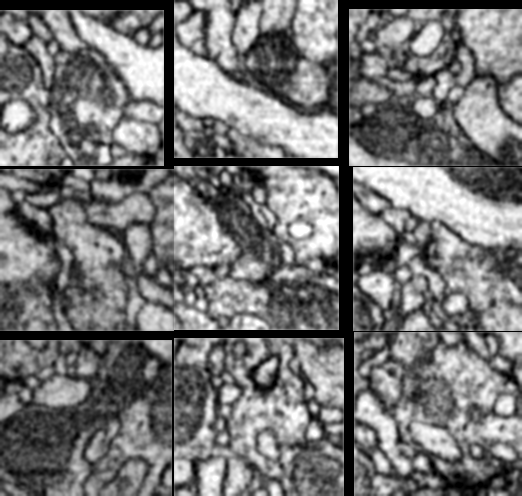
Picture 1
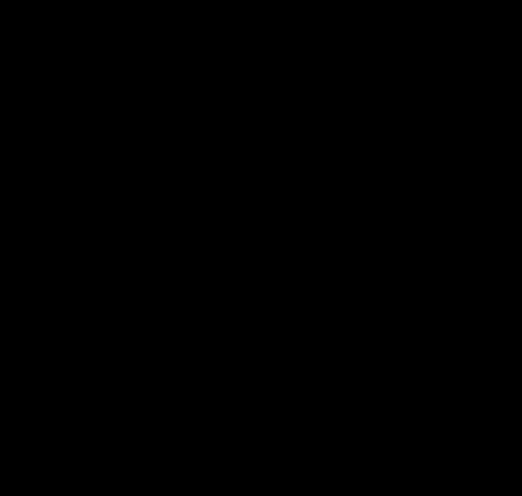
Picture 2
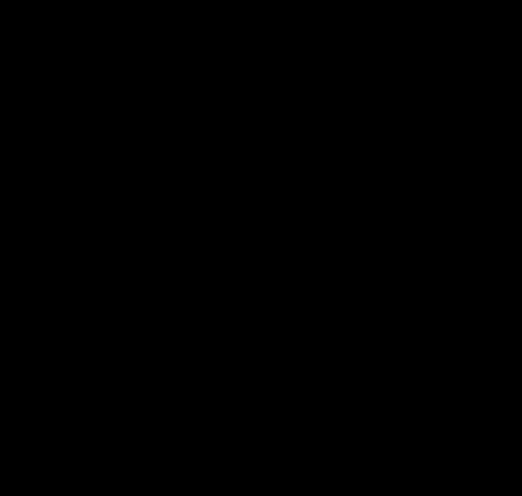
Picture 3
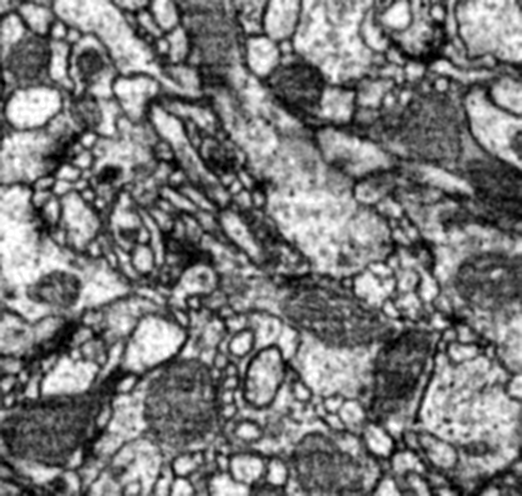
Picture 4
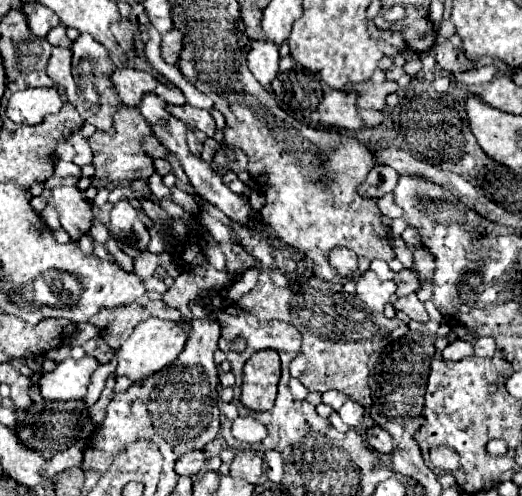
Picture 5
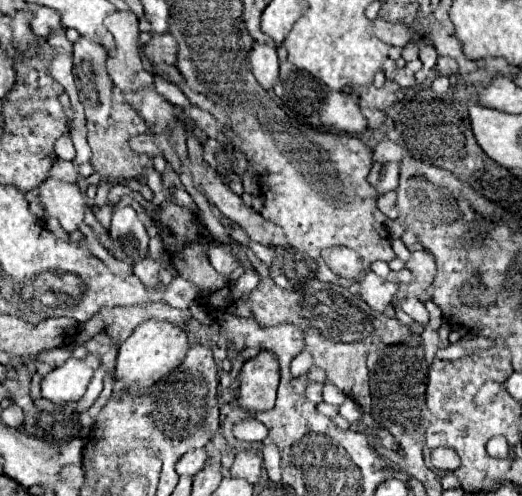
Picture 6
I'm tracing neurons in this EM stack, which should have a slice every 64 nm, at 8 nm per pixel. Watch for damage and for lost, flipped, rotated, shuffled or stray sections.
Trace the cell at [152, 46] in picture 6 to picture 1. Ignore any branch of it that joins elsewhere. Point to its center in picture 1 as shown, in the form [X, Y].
[191, 34]

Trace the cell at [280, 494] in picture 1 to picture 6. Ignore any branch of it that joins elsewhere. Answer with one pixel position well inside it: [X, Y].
[272, 459]

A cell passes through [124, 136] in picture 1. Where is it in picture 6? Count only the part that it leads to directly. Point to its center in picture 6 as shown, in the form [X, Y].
[124, 67]

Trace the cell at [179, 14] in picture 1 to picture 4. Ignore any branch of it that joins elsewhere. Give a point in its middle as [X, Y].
[167, 13]

